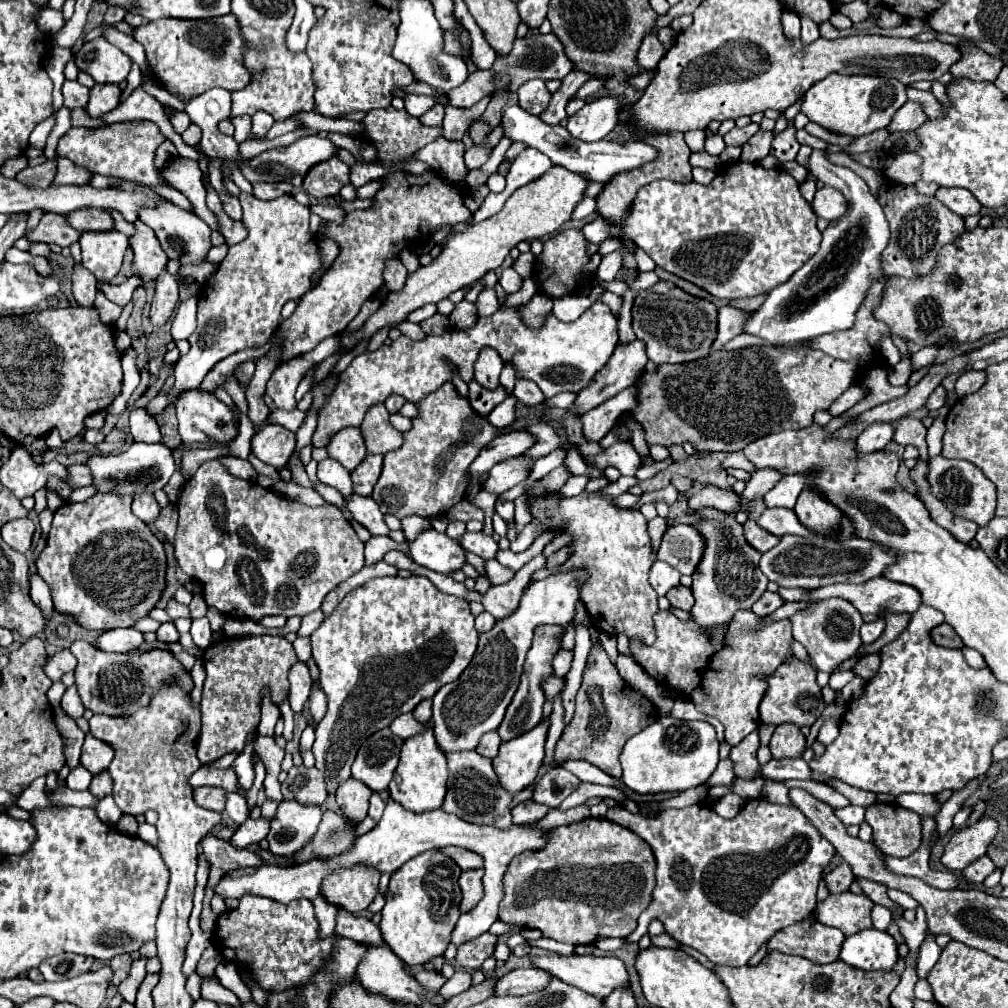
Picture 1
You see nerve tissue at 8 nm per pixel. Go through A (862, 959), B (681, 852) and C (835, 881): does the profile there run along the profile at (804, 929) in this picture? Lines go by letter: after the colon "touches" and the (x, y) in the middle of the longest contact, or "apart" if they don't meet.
A: touches (841, 947)
B: touches (785, 927)
C: apart

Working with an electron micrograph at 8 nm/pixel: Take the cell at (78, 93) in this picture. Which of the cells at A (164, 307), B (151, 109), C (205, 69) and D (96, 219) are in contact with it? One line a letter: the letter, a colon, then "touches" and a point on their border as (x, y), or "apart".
A: apart
B: apart
C: apart
D: apart

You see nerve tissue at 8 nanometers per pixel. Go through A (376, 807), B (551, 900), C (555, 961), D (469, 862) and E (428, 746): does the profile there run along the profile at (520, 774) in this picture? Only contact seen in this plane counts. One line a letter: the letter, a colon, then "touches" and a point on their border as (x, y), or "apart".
A: apart
B: apart
C: apart
D: apart
E: apart

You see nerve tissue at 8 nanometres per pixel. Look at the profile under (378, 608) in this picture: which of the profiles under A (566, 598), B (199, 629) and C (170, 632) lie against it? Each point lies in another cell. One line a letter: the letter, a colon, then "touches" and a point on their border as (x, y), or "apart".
A: touches (462, 671)
B: apart
C: apart

